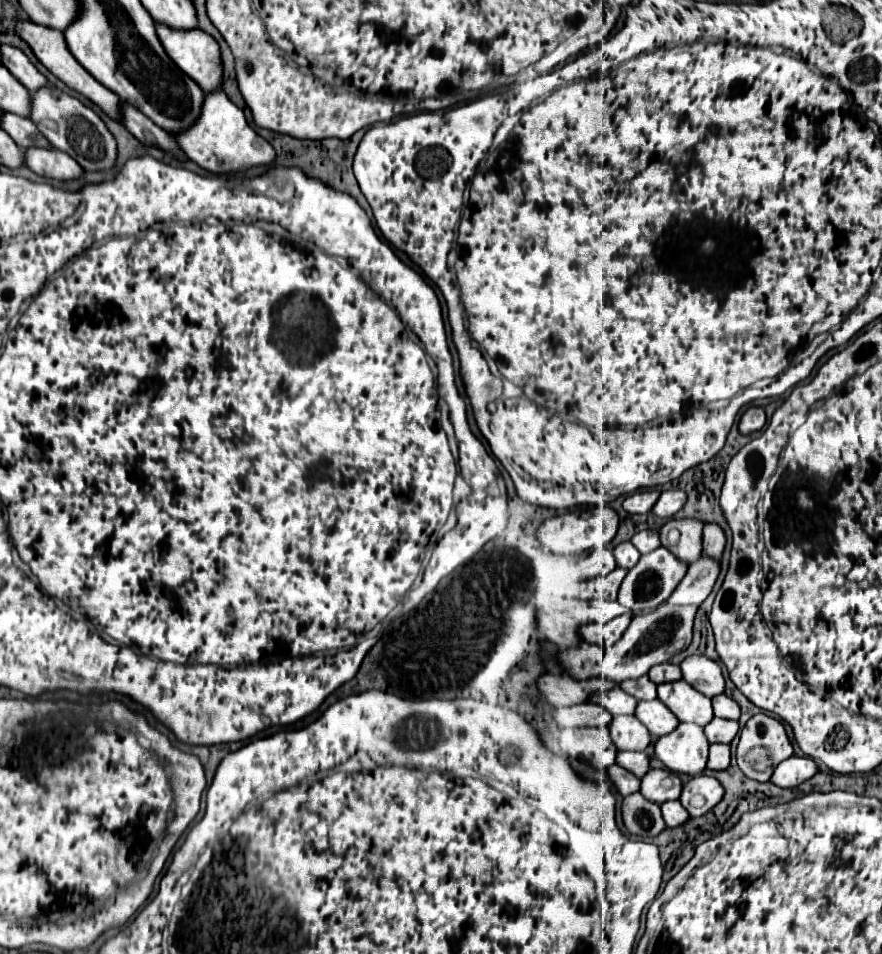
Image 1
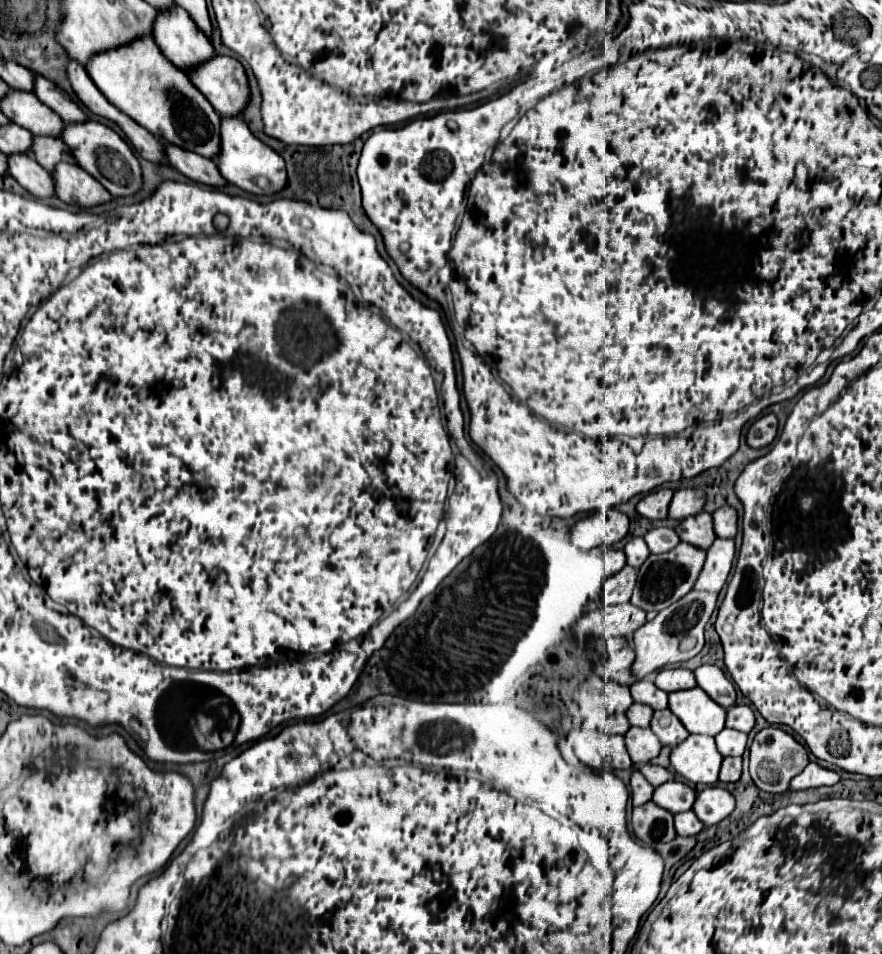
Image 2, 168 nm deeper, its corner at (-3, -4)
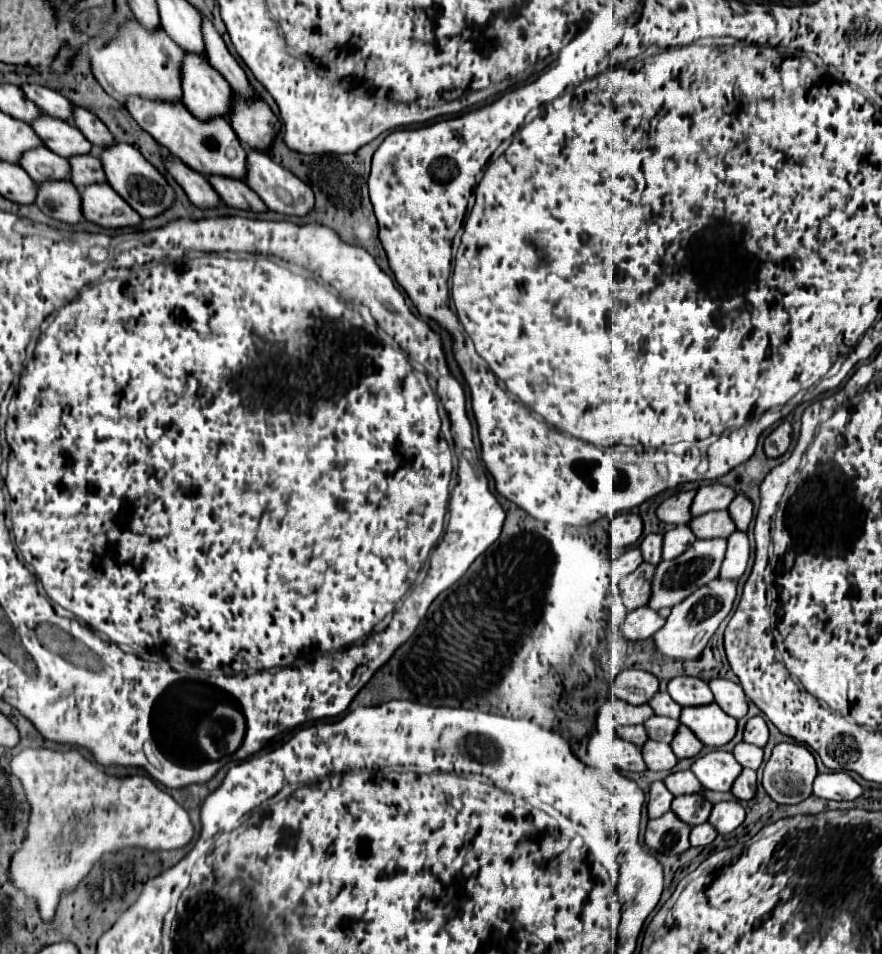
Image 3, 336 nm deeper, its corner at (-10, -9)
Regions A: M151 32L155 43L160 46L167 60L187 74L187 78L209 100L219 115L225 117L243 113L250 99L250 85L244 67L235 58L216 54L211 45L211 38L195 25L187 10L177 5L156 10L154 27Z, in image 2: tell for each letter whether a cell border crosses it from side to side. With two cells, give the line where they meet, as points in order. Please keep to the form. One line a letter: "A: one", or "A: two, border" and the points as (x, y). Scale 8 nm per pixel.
A: two, border (215, 54), (199, 62), (183, 70)

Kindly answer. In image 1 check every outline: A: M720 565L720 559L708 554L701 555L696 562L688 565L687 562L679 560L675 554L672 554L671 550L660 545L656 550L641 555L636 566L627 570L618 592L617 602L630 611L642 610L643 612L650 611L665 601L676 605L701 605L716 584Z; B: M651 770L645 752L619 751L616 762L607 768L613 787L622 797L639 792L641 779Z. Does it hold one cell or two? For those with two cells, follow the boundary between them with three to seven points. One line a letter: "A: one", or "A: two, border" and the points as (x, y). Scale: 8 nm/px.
A: two, border (689, 565), (686, 573), (667, 598), (668, 600)
B: two, border (614, 763), (621, 765), (641, 778)

